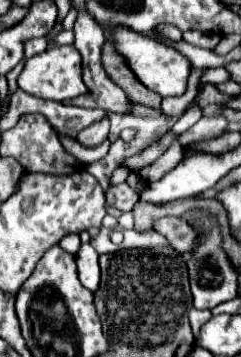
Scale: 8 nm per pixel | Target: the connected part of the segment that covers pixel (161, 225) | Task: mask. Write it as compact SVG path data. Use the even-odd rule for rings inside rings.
M162 217L156 221L152 227L160 235L168 239L168 243L178 251L178 253L190 253L198 245L198 237L190 225L180 221L178 217Z

